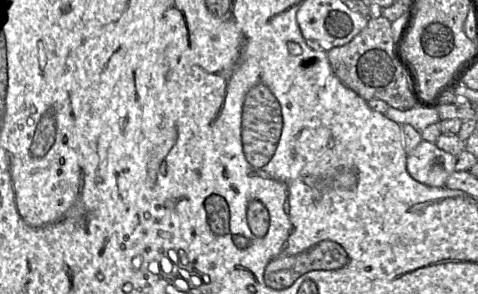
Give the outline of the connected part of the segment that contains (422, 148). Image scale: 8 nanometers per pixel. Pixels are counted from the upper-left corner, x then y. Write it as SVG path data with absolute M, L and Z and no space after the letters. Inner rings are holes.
M421 141L407 154L406 168L417 182L444 187L448 177L455 171L455 157L439 149L435 143Z

